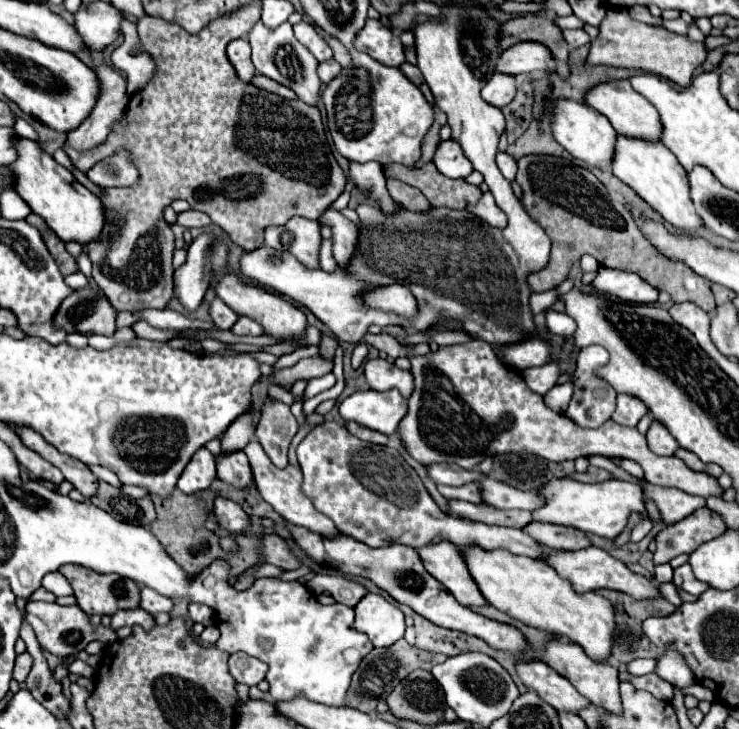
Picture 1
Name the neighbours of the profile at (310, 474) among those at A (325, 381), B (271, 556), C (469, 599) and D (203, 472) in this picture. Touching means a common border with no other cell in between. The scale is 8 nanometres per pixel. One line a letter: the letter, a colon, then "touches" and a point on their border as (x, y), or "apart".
A: apart
B: apart
C: touches (453, 543)
D: apart

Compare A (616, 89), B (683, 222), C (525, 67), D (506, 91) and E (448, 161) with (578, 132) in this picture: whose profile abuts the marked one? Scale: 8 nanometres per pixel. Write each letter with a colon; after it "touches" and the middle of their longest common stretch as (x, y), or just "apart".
A: touches (604, 115)
B: touches (614, 151)
C: apart
D: apart
E: apart

